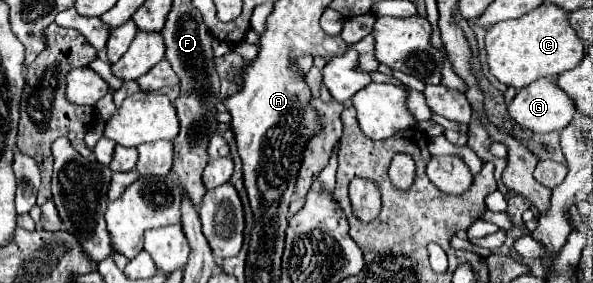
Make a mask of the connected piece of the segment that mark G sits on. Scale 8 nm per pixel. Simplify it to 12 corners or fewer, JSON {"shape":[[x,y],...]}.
{"shape":[[553,78],[519,90],[507,110],[533,132],[559,132],[577,114]]}

